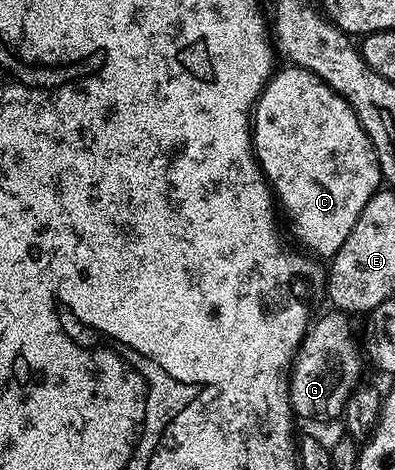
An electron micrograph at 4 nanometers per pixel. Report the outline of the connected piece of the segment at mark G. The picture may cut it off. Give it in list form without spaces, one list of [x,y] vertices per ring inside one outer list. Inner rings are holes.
[[[329,310],[329,313],[326,316],[321,316],[310,323],[305,337],[301,339],[301,345],[297,348],[297,355],[293,357],[293,367],[288,373],[289,377],[289,405],[293,407],[294,417],[300,418],[301,416],[305,420],[337,420],[338,417],[342,415],[342,412],[345,409],[345,404],[348,401],[348,398],[356,389],[358,385],[362,383],[363,378],[361,378],[361,360],[363,364],[363,352],[359,347],[358,341],[357,344],[353,341],[353,328],[349,325],[350,317],[344,312],[338,312],[336,310]]]

